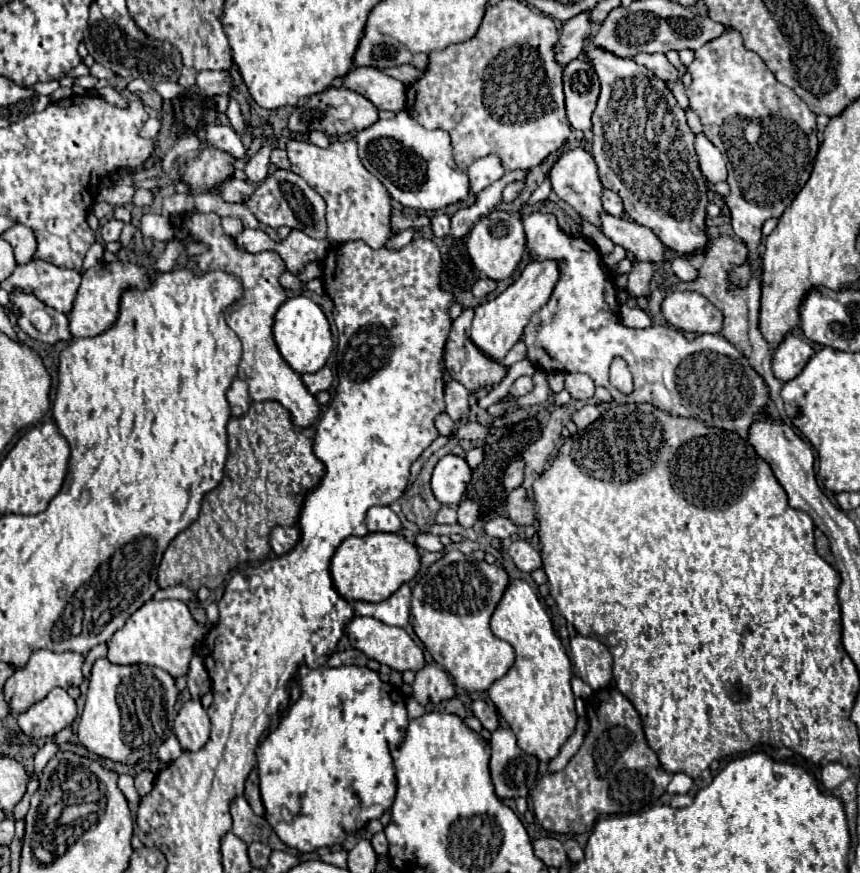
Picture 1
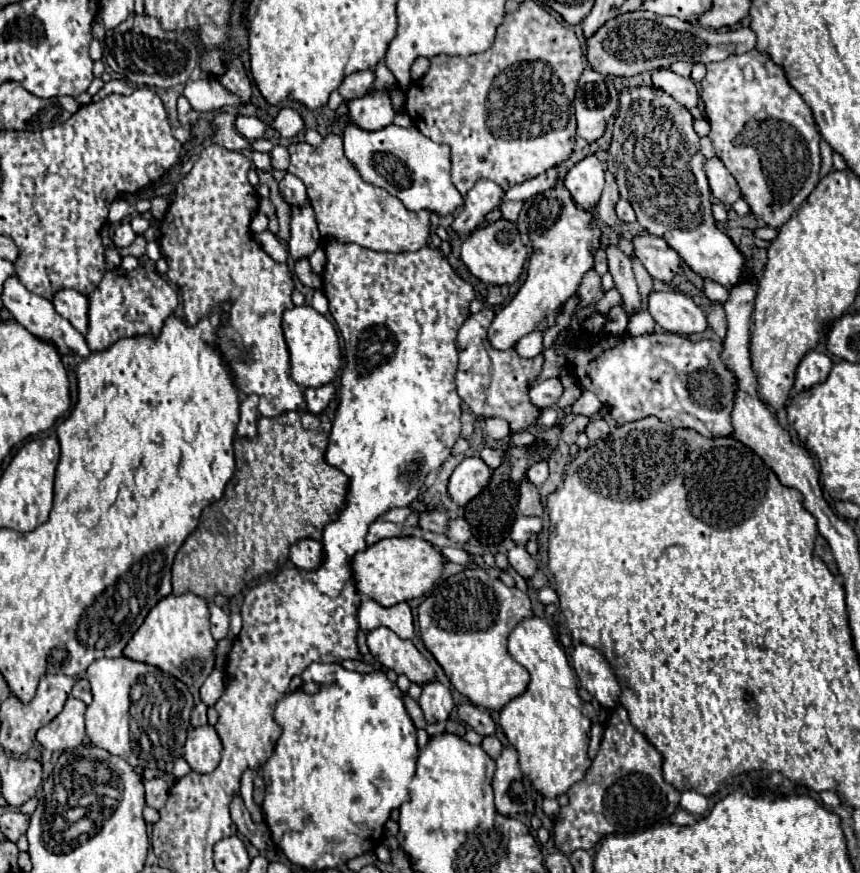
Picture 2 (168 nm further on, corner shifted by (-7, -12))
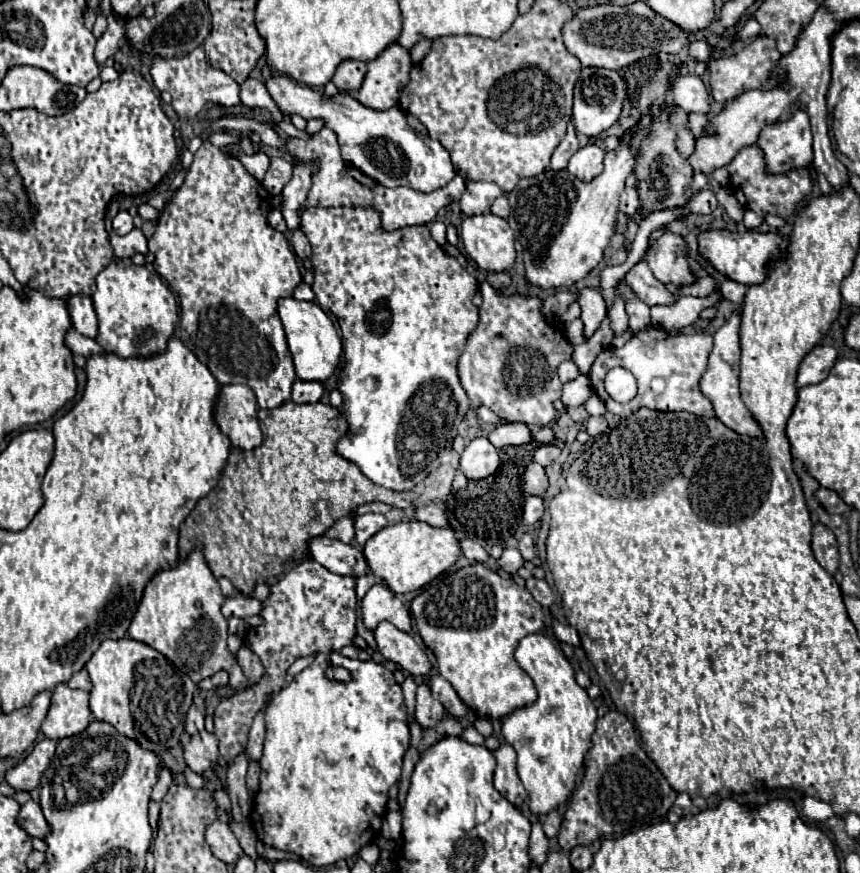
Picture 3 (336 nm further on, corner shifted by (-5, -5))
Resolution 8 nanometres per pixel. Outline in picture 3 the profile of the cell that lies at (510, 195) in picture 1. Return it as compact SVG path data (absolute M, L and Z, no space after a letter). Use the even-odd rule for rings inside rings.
M501 195L499 199L495 199L495 203L491 205L491 213L493 213L493 215L499 215L499 217L503 217L503 219L507 219L509 211L511 211L511 207L509 207L509 201L507 201L505 195Z

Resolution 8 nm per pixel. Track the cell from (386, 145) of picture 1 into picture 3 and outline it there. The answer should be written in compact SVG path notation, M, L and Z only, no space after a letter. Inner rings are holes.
M283 75L271 77L265 85L285 117L301 115L307 121L323 119L325 127L337 133L343 159L385 187L405 185L415 191L431 193L445 187L455 177L451 157L443 149L443 145L439 141L433 141L425 133L409 127L399 105L387 111L373 111L369 107L363 107L355 97L347 93L325 97L321 91L313 91L311 87L299 85Z

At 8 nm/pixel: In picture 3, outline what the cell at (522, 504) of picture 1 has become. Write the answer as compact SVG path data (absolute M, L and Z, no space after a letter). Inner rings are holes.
M533 461L533 463L525 469L525 473L523 473L523 491L525 491L527 495L543 497L543 495L545 495L545 489L547 489L545 469Z

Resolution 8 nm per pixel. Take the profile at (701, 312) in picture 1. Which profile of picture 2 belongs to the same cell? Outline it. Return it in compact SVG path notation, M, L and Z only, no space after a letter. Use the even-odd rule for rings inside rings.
M651 292L647 296L647 310L661 328L675 334L699 334L707 328L703 310L679 292Z

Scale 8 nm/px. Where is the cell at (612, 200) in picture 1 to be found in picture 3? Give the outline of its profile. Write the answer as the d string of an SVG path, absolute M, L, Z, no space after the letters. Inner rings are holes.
M625 187L625 191L621 193L619 211L625 213L627 217L633 217L639 211L639 197L637 197L637 191L633 187Z

